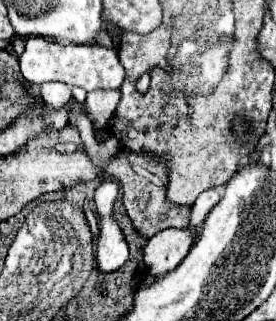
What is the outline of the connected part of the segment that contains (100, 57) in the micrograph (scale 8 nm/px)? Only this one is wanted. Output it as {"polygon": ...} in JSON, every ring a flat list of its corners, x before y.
{"polygon":[[29,36,25,42,25,52,19,56,19,64,21,74,33,84,63,82,67,86,81,86,83,90,91,92,97,88,119,88,125,80,117,52,99,44,59,44,47,38]]}

